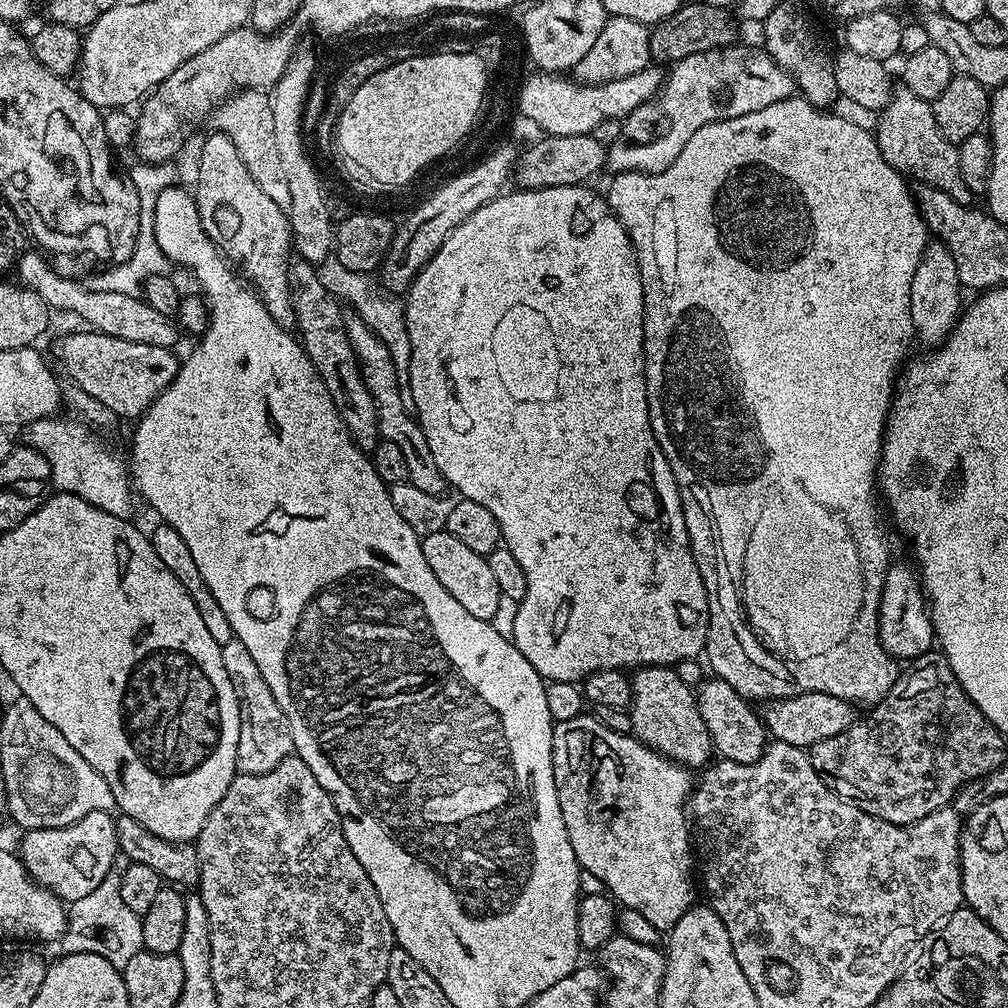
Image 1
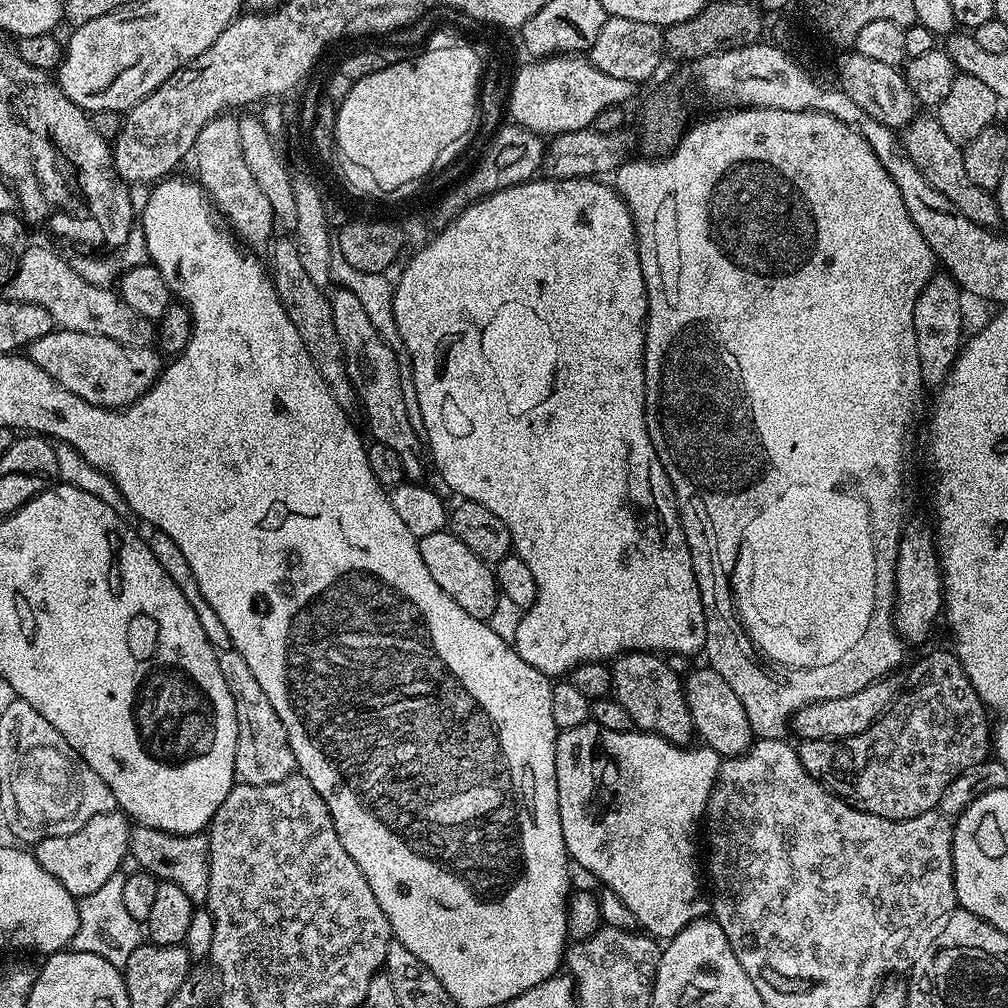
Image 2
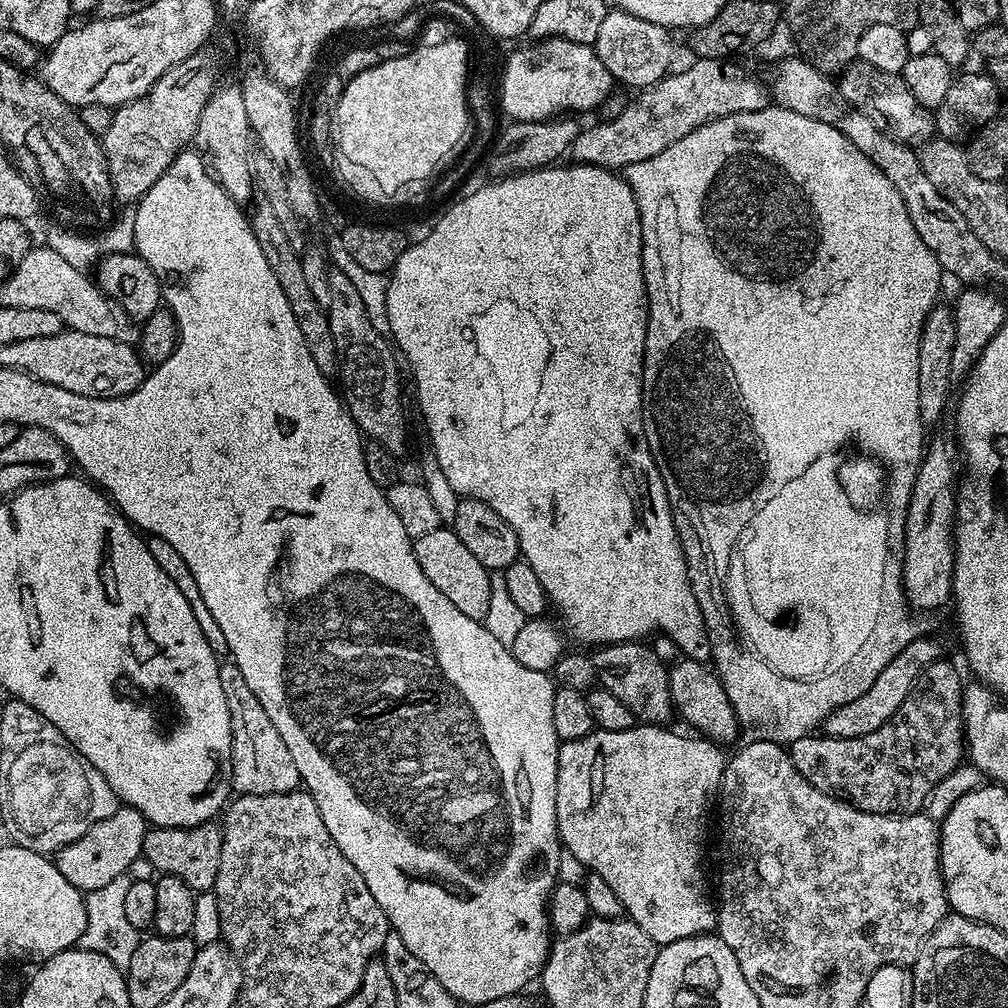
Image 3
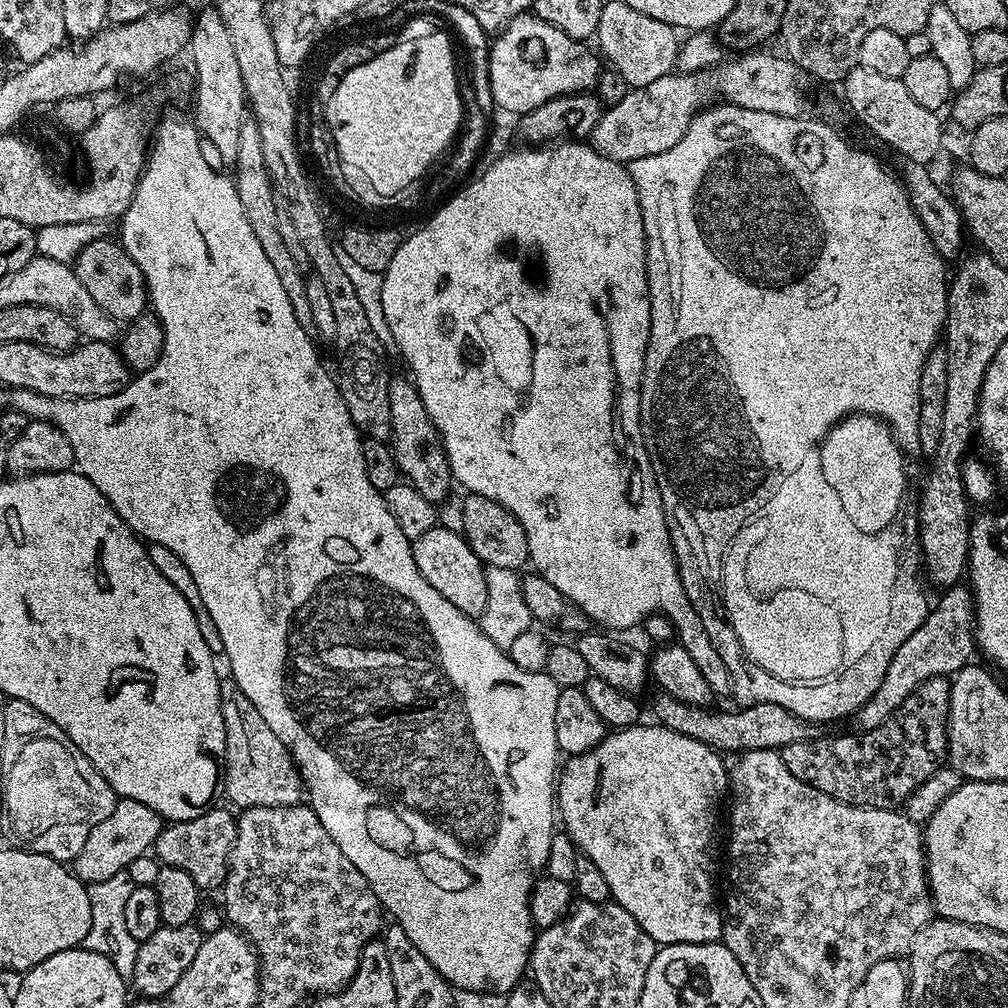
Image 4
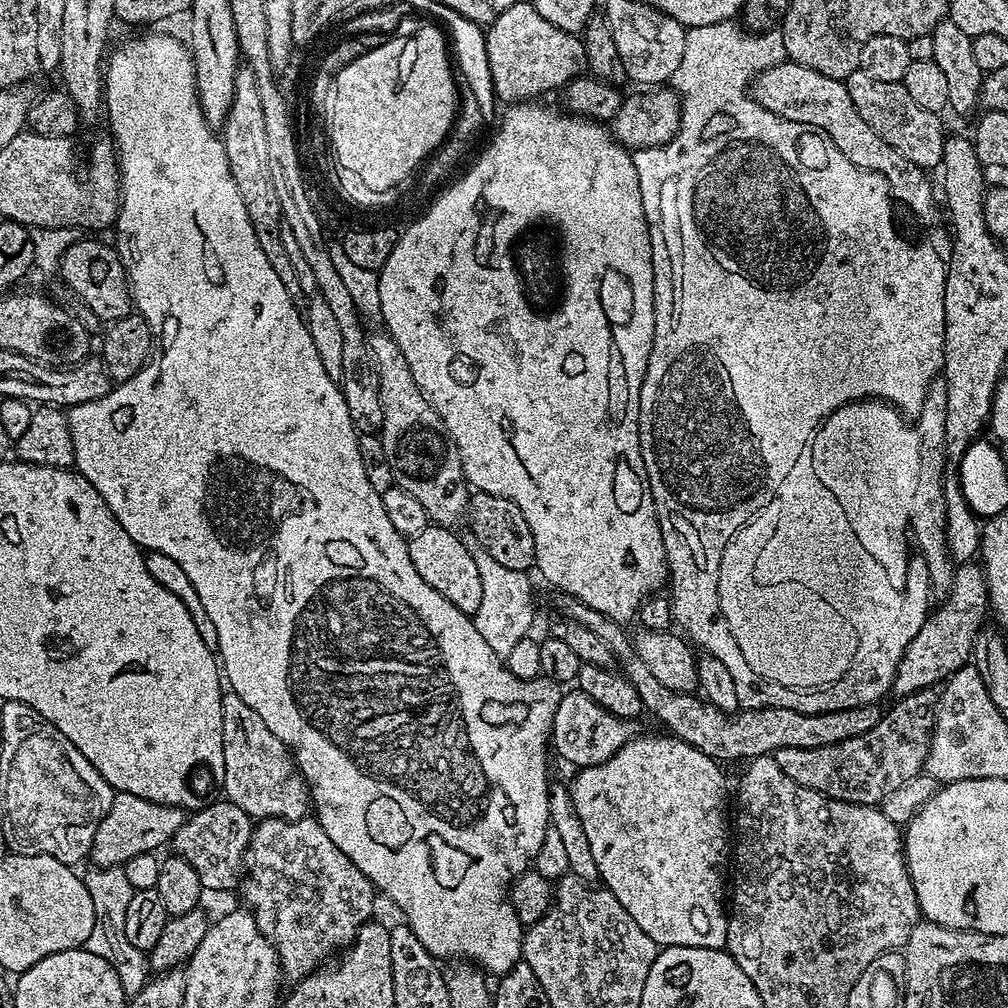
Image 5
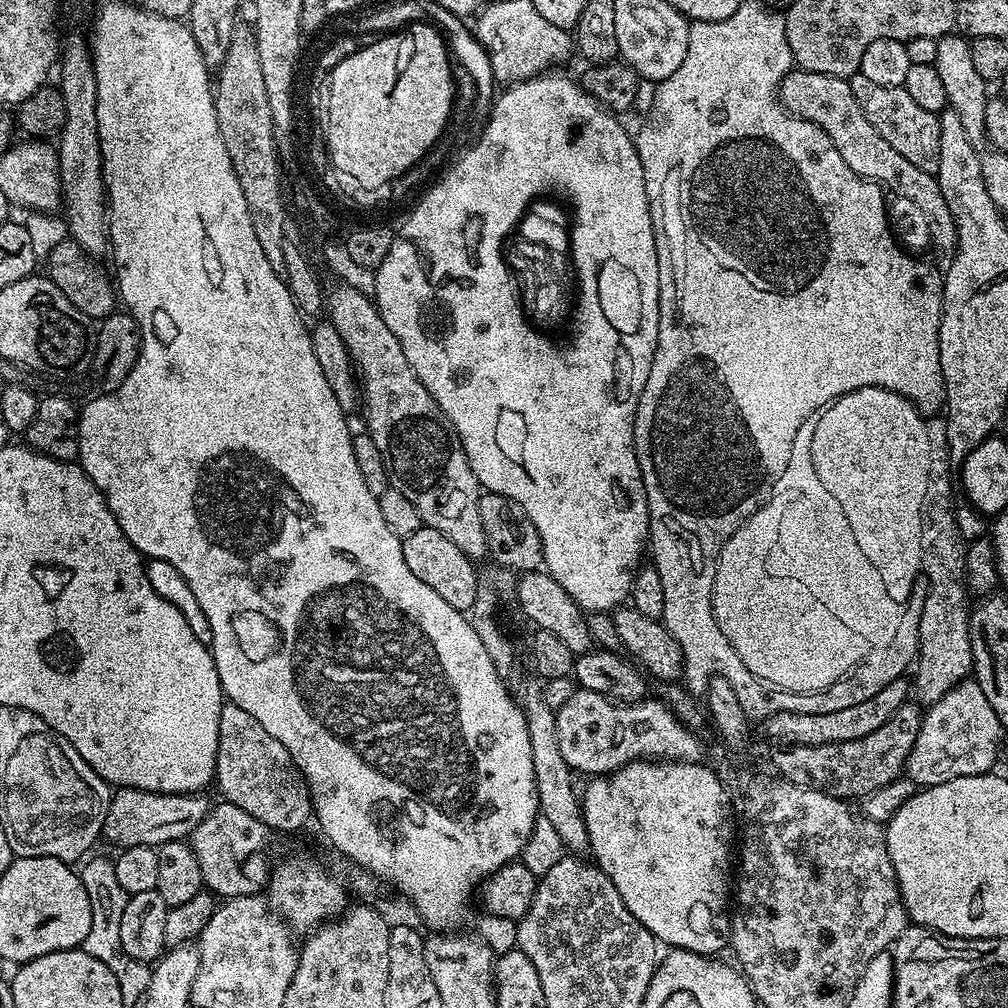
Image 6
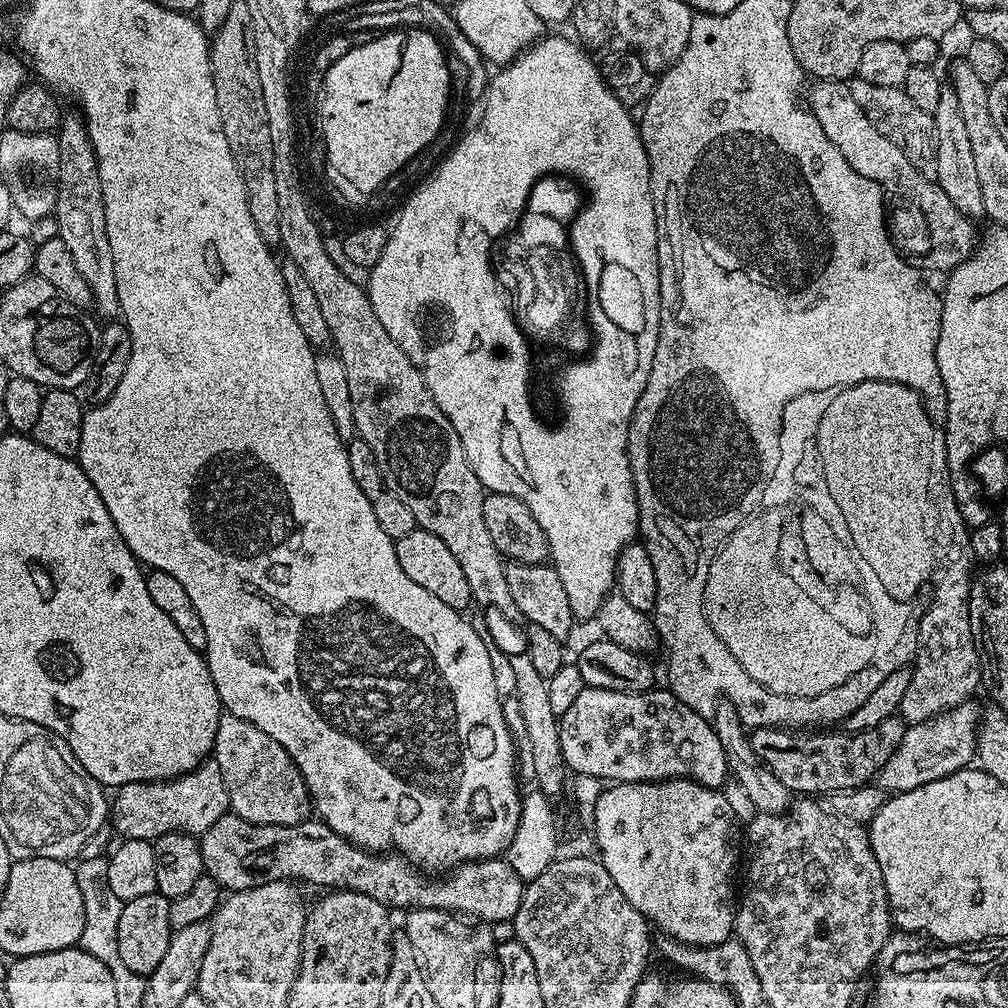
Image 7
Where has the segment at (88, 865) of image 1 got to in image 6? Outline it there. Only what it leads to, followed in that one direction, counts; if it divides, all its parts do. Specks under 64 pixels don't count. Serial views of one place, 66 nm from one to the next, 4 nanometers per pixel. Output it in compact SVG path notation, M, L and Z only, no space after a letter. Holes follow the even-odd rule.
M116 788L108 802L108 813L104 819L103 839L117 844L117 849L144 846L157 849L171 840L191 837L192 831L206 818L210 800L204 794L162 794L137 788Z

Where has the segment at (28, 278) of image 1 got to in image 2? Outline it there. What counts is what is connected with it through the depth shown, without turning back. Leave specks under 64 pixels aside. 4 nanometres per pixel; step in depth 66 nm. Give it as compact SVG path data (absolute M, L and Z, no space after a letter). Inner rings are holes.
M36 242L29 243L22 254L22 262L9 284L3 285L3 295L23 304L42 306L52 315L59 327L78 330L82 334L102 334L102 338L114 338L126 346L146 348L154 340L153 321L146 319L134 306L120 296L119 291L108 286L86 282L73 270L67 259Z

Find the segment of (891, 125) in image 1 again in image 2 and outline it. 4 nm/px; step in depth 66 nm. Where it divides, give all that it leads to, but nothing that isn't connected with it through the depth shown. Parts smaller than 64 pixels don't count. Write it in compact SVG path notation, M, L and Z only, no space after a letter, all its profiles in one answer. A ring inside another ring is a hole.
M923 114L913 116L912 121L902 129L904 152L910 158L910 162L914 162L914 166L922 170L922 178L926 178L926 182L930 182L930 186L934 186L938 194L946 194L946 198L950 198L950 202L954 202L954 206L958 206L958 210L962 210L962 214L970 218L970 222L989 230L995 229L995 224L1001 223L1000 207L996 204L995 195L989 189L974 186L970 182L961 145L946 138L946 133L942 131L942 126L936 121L935 115L924 115L928 116Z

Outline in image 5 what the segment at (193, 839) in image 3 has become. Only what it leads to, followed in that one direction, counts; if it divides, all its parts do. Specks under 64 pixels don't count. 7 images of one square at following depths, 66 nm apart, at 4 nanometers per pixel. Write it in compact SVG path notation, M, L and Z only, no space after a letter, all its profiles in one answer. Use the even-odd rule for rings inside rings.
M216 798L208 807L193 811L185 819L184 824L178 826L178 834L174 834L170 848L175 855L182 857L186 862L190 862L190 866L194 866L194 870L198 873L198 878L205 890L209 893L228 892L235 884L237 887L241 883L242 857L248 851L253 827L253 817L246 815L241 808L231 804L227 798Z

